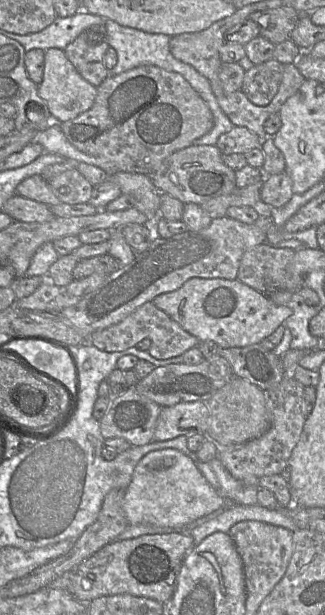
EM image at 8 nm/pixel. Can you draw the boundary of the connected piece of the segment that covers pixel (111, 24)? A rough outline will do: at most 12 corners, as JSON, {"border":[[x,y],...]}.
{"border":[[105,19],[117,75],[141,65],[181,74],[213,114],[195,145],[215,146],[235,126],[218,105],[210,80],[173,56],[171,36]]}

